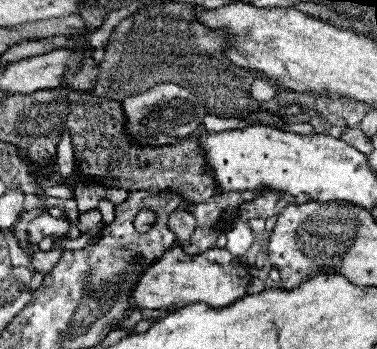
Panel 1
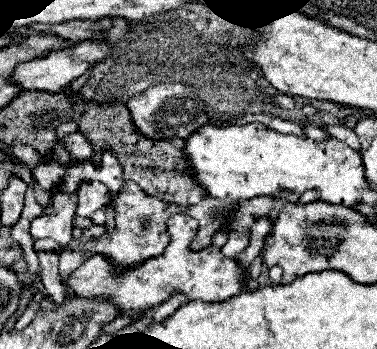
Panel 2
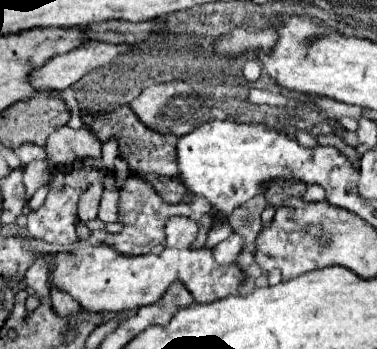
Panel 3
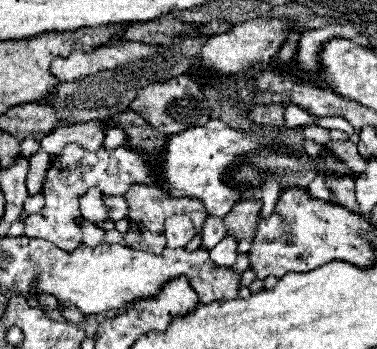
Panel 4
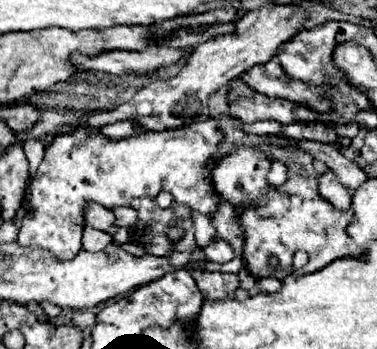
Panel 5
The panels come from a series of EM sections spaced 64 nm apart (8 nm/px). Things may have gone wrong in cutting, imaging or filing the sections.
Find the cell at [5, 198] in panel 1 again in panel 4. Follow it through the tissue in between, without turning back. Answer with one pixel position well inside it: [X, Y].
[13, 180]

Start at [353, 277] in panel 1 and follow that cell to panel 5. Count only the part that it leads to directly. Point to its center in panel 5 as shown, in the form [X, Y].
[275, 221]

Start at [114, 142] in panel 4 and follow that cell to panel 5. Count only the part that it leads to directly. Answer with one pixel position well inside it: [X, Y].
[128, 127]

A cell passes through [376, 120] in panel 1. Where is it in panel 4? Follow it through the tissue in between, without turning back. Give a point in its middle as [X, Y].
[369, 146]

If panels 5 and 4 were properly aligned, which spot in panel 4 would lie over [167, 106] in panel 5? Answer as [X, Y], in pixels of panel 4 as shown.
[167, 107]

